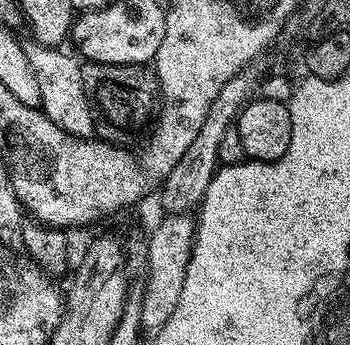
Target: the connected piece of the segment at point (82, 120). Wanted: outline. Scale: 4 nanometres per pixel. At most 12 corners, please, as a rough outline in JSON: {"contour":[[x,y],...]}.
{"contour":[[62,48],[25,49],[42,113],[78,140],[94,134],[82,62]]}

